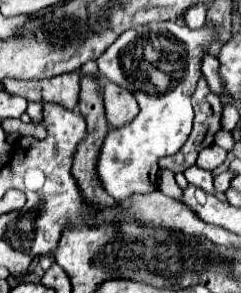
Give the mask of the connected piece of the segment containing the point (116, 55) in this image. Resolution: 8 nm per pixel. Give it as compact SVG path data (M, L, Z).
M157 22L123 32L97 60L99 74L133 92L141 108L133 122L109 130L101 148L97 170L103 188L115 200L157 190L157 160L175 154L189 138L191 94L201 78L203 58L215 42L219 38L213 22L205 22L199 30L177 28L177 22Z

